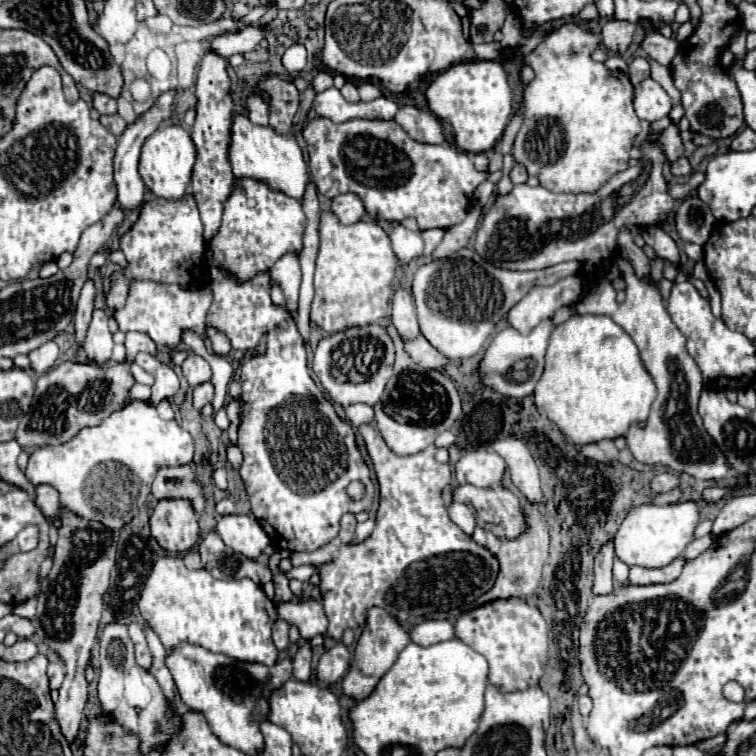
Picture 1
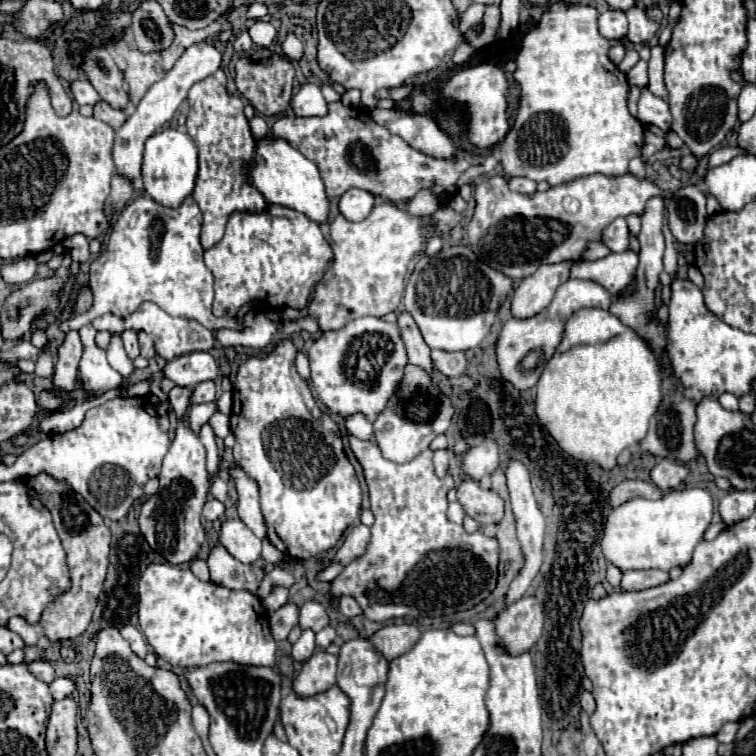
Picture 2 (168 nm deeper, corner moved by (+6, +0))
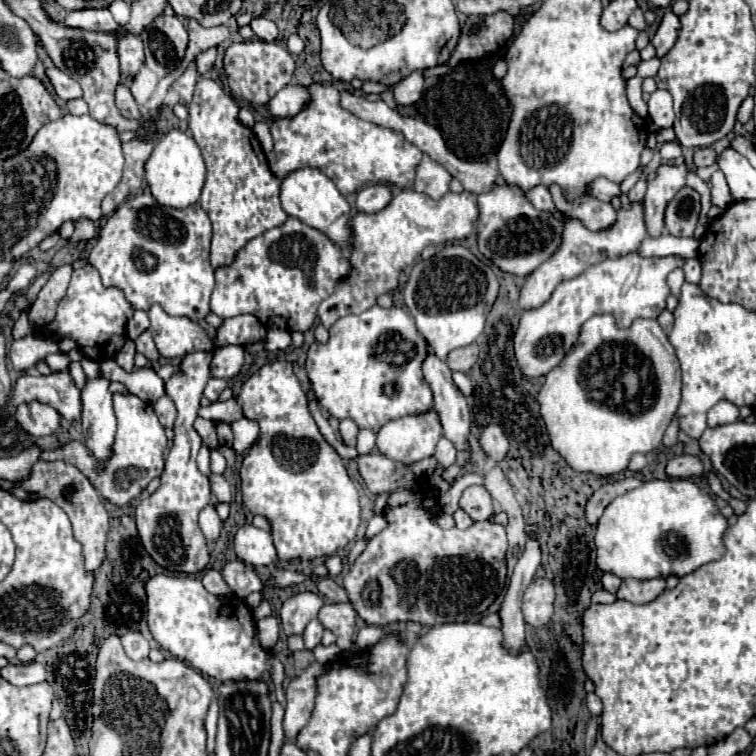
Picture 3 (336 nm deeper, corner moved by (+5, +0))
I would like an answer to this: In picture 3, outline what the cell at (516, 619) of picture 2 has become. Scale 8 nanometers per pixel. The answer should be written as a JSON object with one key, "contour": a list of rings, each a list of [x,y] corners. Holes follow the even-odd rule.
{"contour":[[[533,579],[523,595],[523,619],[529,627],[543,627],[553,615],[553,583],[549,579]]]}

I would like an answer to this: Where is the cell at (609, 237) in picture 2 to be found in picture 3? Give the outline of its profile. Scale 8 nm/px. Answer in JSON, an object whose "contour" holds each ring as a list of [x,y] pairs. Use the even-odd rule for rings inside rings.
{"contour":[[[551,185],[549,191],[557,209],[573,219],[579,219],[589,231],[603,231],[617,223],[617,211],[611,207],[611,203],[601,203],[593,197],[579,197],[575,203],[565,203],[561,187]]]}

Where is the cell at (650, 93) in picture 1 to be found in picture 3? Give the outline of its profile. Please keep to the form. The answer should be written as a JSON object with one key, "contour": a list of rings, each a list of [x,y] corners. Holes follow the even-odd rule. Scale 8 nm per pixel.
{"contour":[[[657,89],[655,93],[651,93],[649,99],[649,118],[651,124],[649,132],[656,133],[659,129],[670,128],[673,125],[673,99],[669,95],[669,91]]]}

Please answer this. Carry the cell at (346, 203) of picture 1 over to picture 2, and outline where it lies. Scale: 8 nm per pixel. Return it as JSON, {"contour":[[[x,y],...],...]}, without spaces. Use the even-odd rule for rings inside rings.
{"contour":[[[350,189],[340,197],[340,213],[348,221],[364,221],[372,207],[376,203],[376,197],[364,189]]]}

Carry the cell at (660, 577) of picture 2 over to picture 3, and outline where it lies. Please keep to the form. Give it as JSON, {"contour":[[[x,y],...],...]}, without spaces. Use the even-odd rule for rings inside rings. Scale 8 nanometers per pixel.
{"contour":[[[657,577],[657,579],[623,579],[617,597],[631,601],[631,603],[649,603],[653,601],[661,591],[665,589],[665,579]]]}

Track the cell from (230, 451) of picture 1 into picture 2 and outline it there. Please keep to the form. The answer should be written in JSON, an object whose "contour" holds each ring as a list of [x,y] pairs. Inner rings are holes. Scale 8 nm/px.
{"contour":[[[232,467],[232,477],[234,477],[236,489],[238,489],[238,515],[240,515],[240,519],[254,531],[256,537],[264,539],[266,525],[264,525],[264,517],[260,513],[258,485],[240,467]]]}

